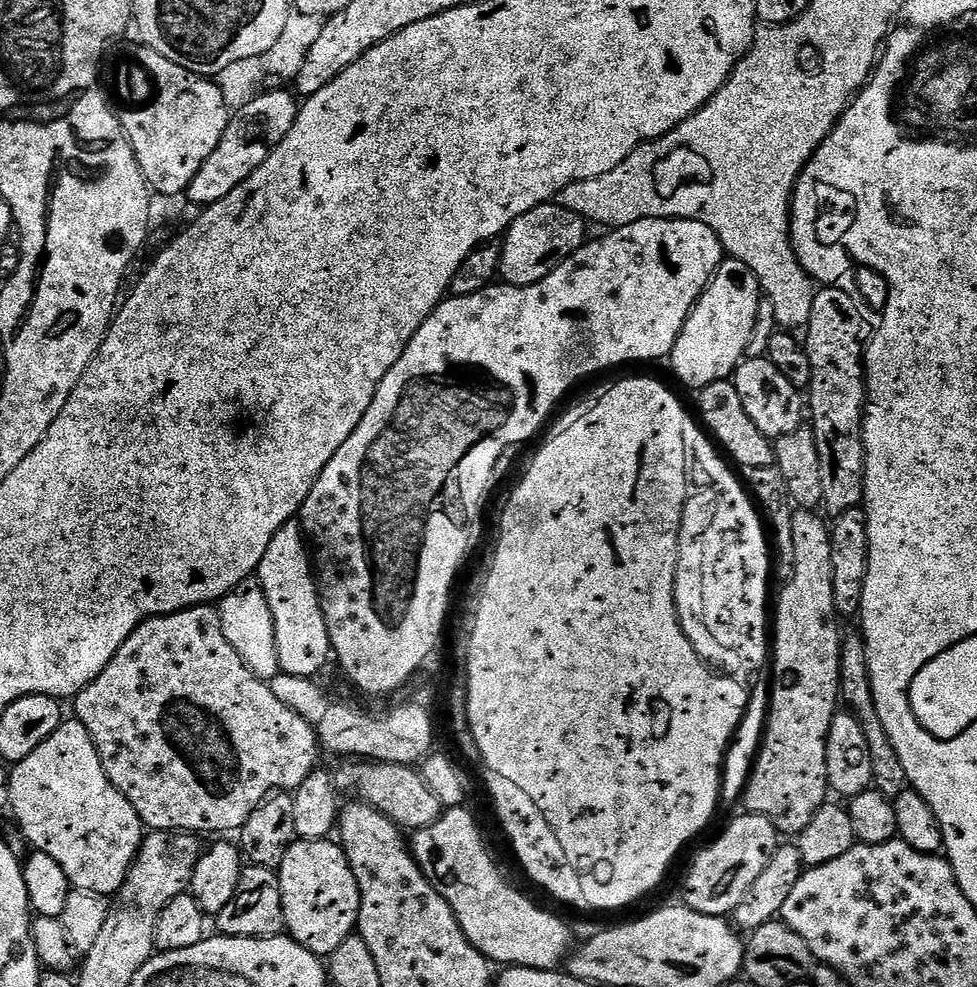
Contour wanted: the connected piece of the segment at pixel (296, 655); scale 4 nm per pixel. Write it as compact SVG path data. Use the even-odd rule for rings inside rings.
M299 519L287 520L282 530L278 530L274 538L270 538L270 546L266 546L266 554L262 554L258 579L274 618L274 638L278 646L280 671L295 676L319 677L324 663L333 655L332 643L320 605L314 560Z

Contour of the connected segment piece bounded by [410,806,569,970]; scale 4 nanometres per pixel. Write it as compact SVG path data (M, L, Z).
M464 806L447 809L431 828L415 829L413 836L416 837L413 840L411 837L410 851L416 858L416 865L423 870L425 878L432 883L434 890L438 890L442 898L446 898L450 910L456 916L458 926L464 931L469 942L493 965L555 969L559 965L556 963L569 955L567 926L554 913L539 908L534 901L527 900L518 889L511 888L504 881L503 874L496 869L496 864L484 845L484 836L480 833L475 818L466 809Z

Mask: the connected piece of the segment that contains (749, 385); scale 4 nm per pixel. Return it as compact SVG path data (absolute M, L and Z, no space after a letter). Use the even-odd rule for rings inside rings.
M743 359L731 377L732 385L738 390L738 398L742 398L742 407L746 414L750 414L754 426L762 430L762 434L769 438L794 434L805 423L806 400L801 389L795 388L778 370L778 366L771 364L768 359Z

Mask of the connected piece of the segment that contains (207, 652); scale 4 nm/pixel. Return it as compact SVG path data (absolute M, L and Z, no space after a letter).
M197 606L187 608L174 614L165 616L152 616L144 620L132 631L130 638L122 642L118 654L110 658L106 670L94 678L85 688L74 697L76 704L75 719L90 734L94 746L98 750L98 758L102 762L102 770L106 770L106 778L134 806L140 823L145 829L153 832L187 832L189 834L201 834L200 832L232 832L239 833L244 823L250 818L250 814L263 804L273 794L288 794L314 771L317 771L316 752L318 753L318 737L316 729L306 718L294 714L292 708L287 708L278 698L274 698L271 687L265 681L259 680L254 673L242 662L238 650L230 646L224 637L219 611L212 606Z

